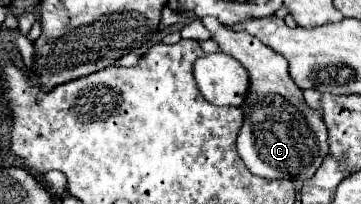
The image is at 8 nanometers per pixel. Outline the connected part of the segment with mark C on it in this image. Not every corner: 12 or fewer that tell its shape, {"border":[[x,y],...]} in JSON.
{"border":[[202,23],[250,73],[238,153],[254,175],[312,177],[328,129],[288,61]]}

